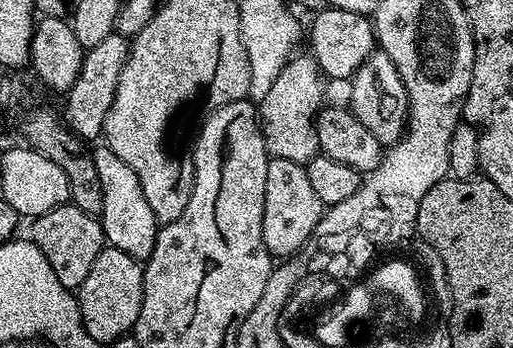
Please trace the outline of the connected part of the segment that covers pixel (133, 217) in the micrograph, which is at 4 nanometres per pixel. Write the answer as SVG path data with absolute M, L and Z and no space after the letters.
M107 145L97 146L92 148L92 155L103 189L103 207L99 218L105 242L108 246L127 253L127 257L138 261L147 260L155 249L159 224L155 213L151 213L151 205L147 205L143 185L139 185L135 169L131 169L131 165L127 165L127 161L119 157L119 153L115 153Z

